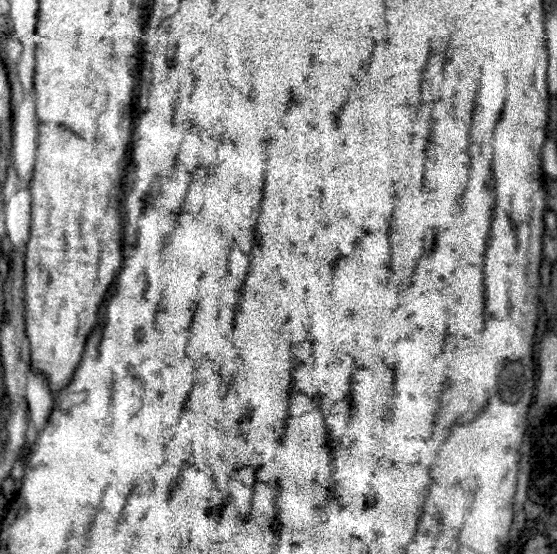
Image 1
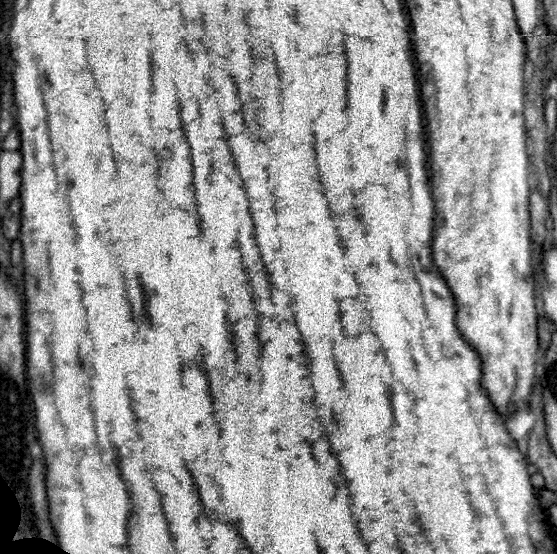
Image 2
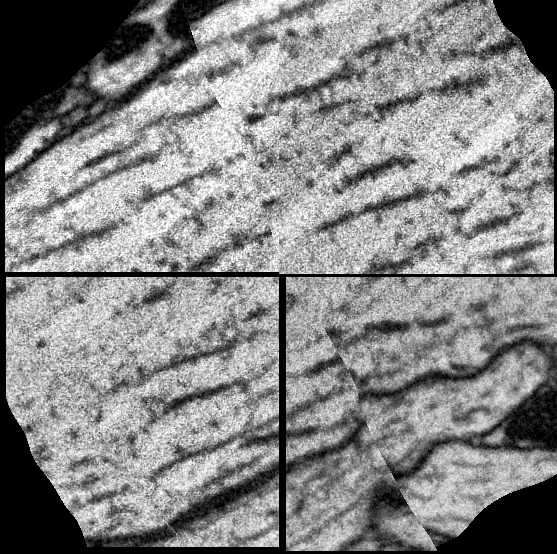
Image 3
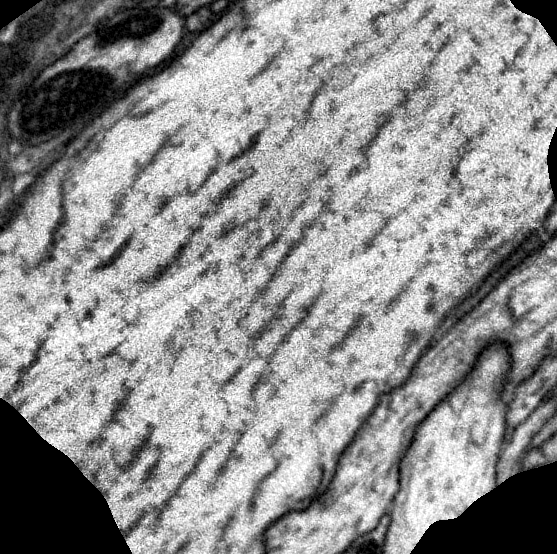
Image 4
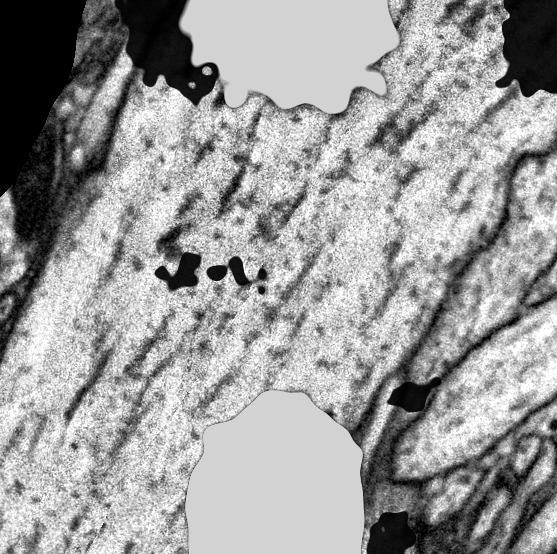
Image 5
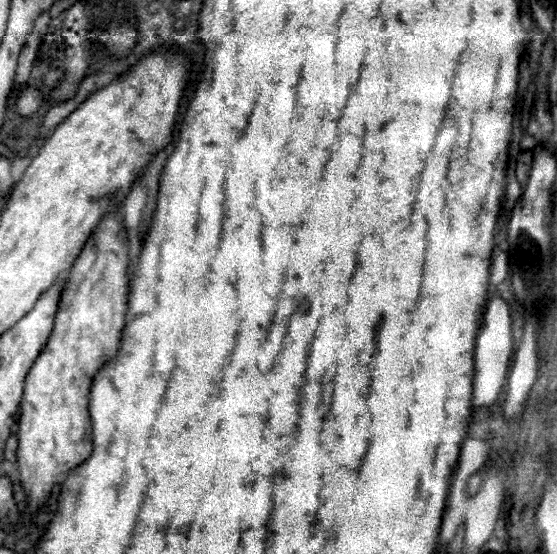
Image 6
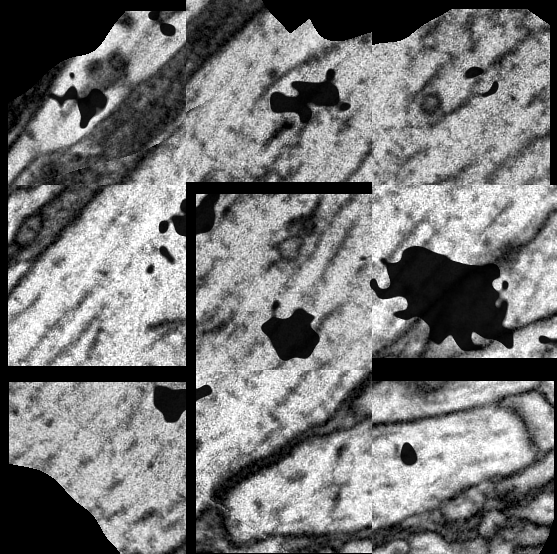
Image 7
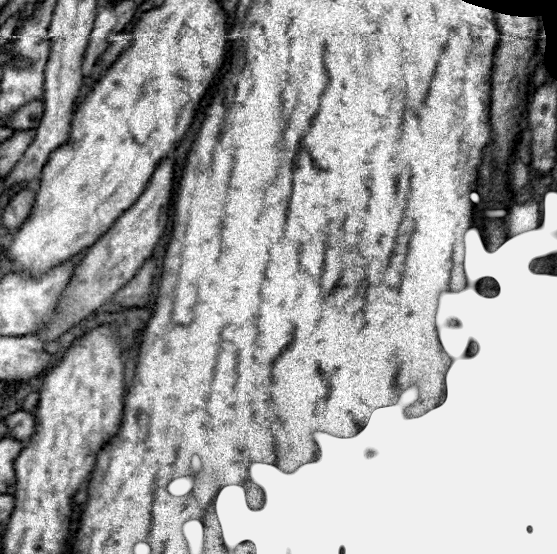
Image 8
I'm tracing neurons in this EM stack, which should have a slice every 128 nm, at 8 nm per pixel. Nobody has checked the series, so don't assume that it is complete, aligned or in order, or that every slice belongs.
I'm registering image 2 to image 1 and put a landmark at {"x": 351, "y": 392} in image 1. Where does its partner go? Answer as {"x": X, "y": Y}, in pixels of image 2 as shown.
{"x": 205, "y": 392}

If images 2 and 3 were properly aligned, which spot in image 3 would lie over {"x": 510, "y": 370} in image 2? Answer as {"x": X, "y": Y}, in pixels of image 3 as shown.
{"x": 494, "y": 392}

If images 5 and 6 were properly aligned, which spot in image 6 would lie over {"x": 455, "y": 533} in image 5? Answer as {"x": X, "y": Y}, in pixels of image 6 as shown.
{"x": 38, "y": 72}

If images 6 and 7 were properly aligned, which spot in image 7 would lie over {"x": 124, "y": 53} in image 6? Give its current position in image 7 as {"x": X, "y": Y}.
{"x": 299, "y": 541}

